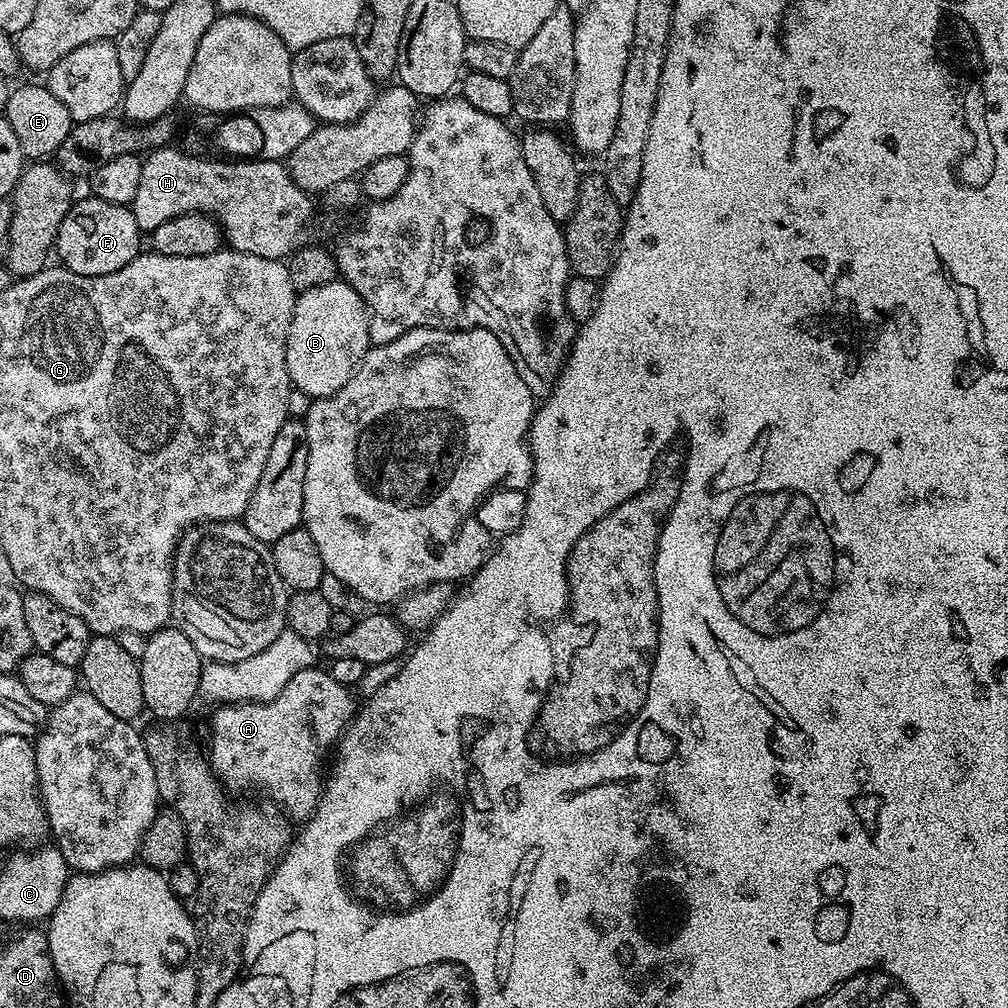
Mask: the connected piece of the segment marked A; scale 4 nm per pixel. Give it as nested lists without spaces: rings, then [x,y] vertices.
[[[313,666],[298,670],[286,682],[286,690],[267,704],[217,707],[208,728],[212,749],[206,752],[216,779],[233,793],[257,788],[281,804],[293,821],[307,820],[320,801],[326,761],[358,711],[357,697],[348,692],[345,685],[334,682],[331,671]]]

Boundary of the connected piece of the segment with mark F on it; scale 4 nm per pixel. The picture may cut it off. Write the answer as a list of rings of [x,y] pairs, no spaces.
[[[88,194],[85,200],[77,199],[71,210],[62,218],[54,245],[55,255],[60,255],[59,263],[74,274],[101,276],[122,270],[142,251],[142,233],[138,222],[134,222],[131,207],[111,204],[102,198]]]

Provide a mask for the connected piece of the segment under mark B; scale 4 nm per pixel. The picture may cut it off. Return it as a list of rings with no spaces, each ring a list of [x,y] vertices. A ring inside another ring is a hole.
[[[342,278],[326,282],[326,286],[314,286],[299,293],[290,318],[290,330],[286,334],[286,370],[292,379],[293,389],[297,393],[305,392],[308,398],[333,396],[349,378],[356,373],[356,367],[363,360],[370,347],[370,330],[368,329],[368,307],[364,300]]]

